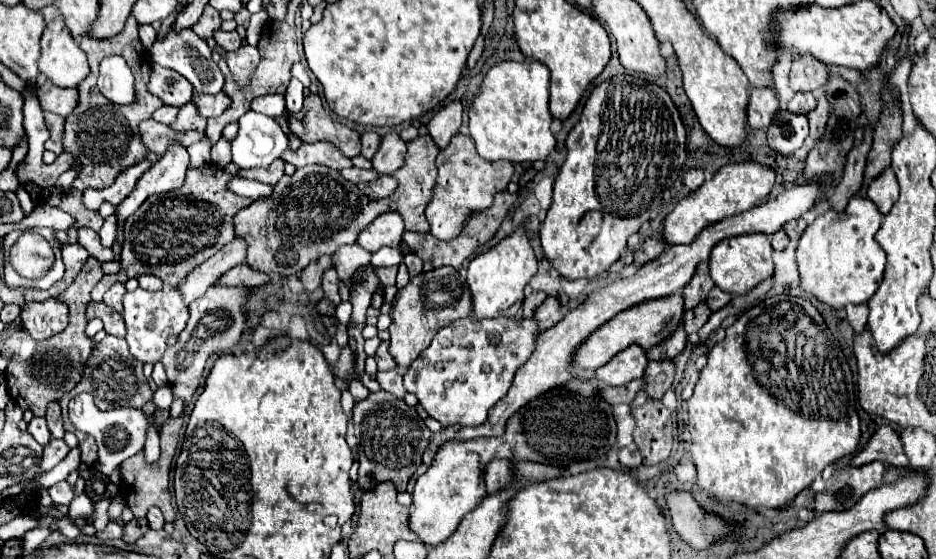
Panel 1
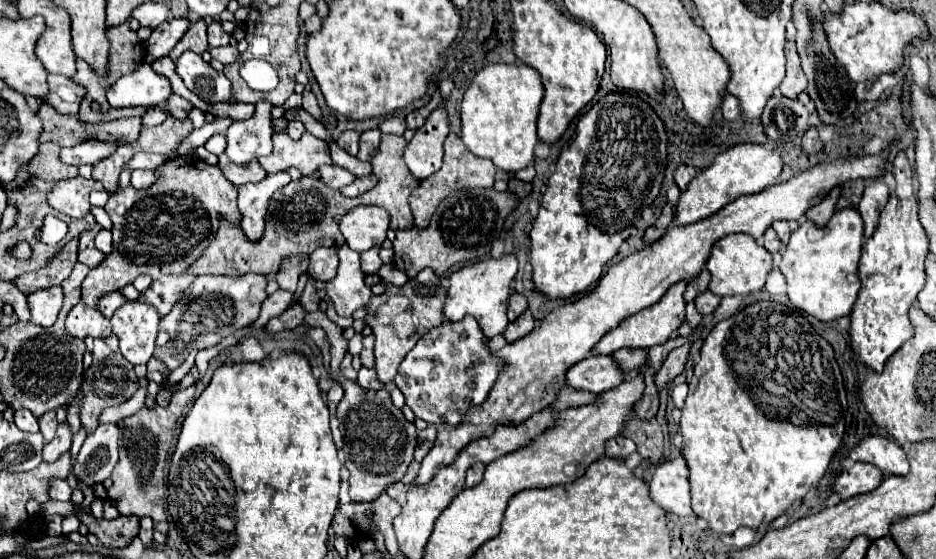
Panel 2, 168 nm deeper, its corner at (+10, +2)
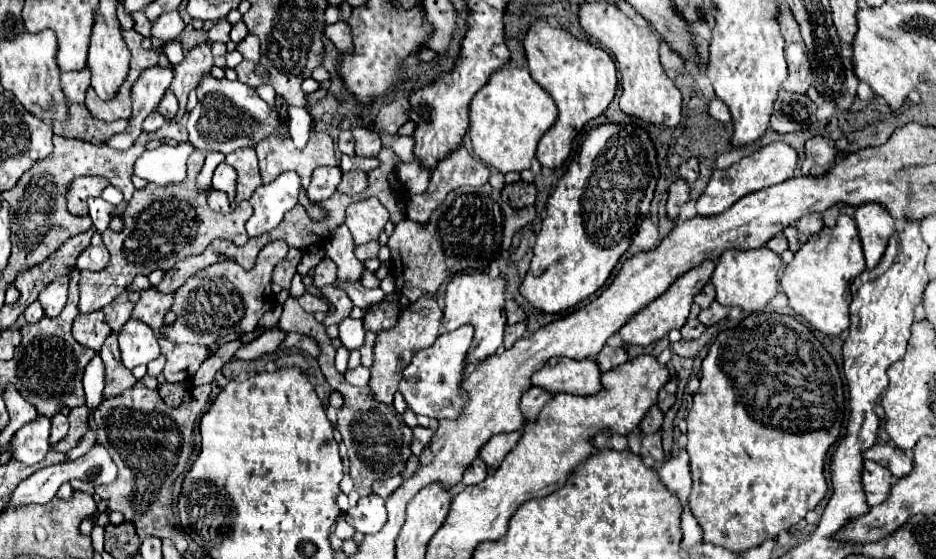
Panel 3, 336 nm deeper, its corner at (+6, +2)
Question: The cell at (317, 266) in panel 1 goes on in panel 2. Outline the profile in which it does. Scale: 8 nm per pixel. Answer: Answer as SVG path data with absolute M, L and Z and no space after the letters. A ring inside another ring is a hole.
M294 255L294 257L286 257L276 273L276 281L280 285L280 289L286 289L290 293L296 291L296 283L298 277L302 273L306 273L308 269L308 255Z

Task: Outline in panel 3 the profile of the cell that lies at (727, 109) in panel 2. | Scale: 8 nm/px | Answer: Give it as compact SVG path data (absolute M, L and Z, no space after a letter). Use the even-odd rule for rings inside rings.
M714 99L714 101L710 101L710 115L714 117L714 119L718 119L718 121L722 121L722 123L728 123L730 121L730 113L728 113L728 107L724 105L724 101L720 101L720 99Z

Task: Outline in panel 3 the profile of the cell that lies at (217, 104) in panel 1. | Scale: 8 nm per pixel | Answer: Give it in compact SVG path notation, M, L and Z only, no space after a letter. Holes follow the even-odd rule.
M168 89L166 95L164 95L164 99L160 101L160 105L158 105L156 109L158 109L158 113L164 115L166 119L176 117L176 113L178 113L178 101L176 101L176 95Z

